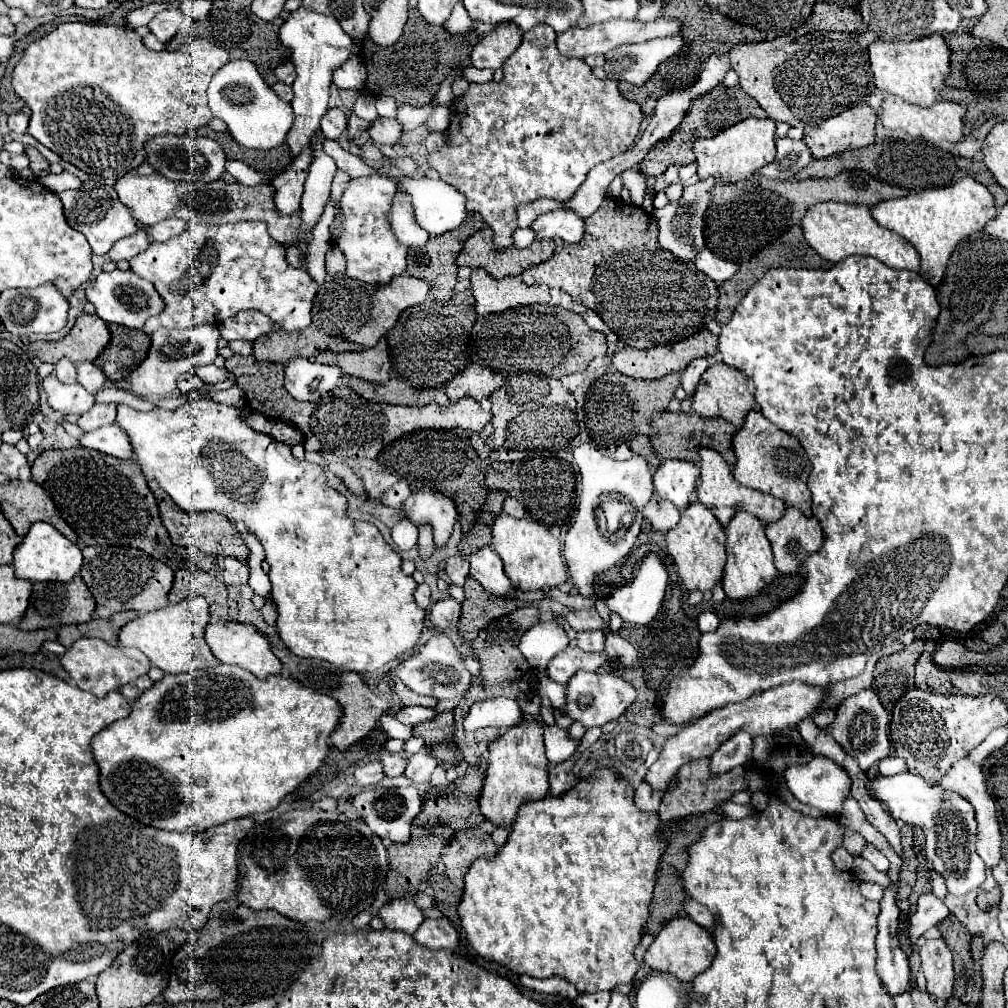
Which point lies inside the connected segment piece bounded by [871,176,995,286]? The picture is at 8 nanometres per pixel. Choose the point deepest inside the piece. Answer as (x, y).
(935, 220)

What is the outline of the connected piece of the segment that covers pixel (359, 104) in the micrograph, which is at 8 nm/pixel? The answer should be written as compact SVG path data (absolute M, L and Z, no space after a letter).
M359 96L357 102L355 102L355 106L353 106L353 112L355 112L359 118L375 120L375 118L377 118L375 98L371 98L371 96Z

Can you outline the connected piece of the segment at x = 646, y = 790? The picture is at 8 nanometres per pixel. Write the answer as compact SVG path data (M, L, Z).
M671 780L671 784L665 788L665 790L653 790L649 784L639 784L639 788L635 790L635 804L647 812L657 812L659 808L659 802L661 802L661 796L673 788L675 780Z

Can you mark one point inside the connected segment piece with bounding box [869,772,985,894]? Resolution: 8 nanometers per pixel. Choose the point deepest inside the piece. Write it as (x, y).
(948, 821)

